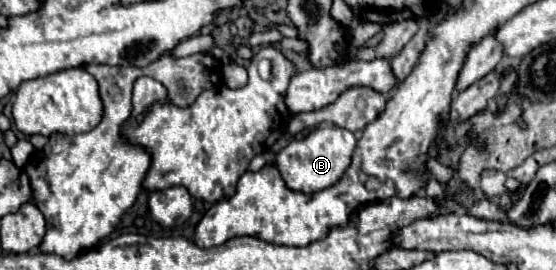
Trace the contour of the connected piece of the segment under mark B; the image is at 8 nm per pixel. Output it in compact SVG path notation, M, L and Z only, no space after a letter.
M317 126L305 140L293 140L289 146L285 146L277 154L275 166L281 172L281 178L285 180L289 190L313 194L333 186L343 176L343 172L351 164L351 154L355 150L355 144L357 144L355 136L345 128Z

